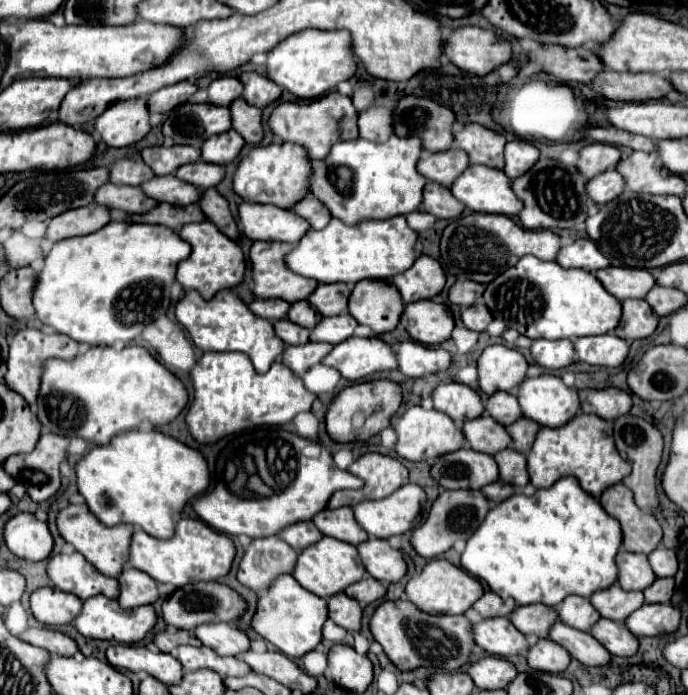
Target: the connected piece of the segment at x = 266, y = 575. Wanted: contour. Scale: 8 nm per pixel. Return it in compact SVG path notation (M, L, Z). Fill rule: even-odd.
M277 535L253 539L239 563L237 581L253 591L265 591L267 583L271 583L275 575L291 573L295 555L297 551L283 543Z

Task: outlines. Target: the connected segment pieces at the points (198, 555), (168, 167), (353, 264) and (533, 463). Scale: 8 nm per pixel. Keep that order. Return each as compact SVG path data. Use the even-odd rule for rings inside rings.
M179 519L175 527L175 535L169 539L155 539L145 531L135 531L131 537L129 549L129 565L145 571L157 583L161 597L167 598L175 589L197 583L197 581L215 581L229 573L235 557L233 541L215 529L211 529L201 519Z
M173 145L173 147L145 147L141 151L143 161L153 169L155 175L175 173L179 165L199 159L199 149L191 145Z
M403 215L383 221L361 221L357 225L345 225L339 219L331 219L321 231L309 229L301 241L285 255L285 265L297 275L315 279L317 283L357 283L363 279L391 279L415 261L413 245L417 233L407 225Z
M577 411L577 413L579 415L575 415L571 421L567 421L557 429L551 429L551 427L539 429L535 443L527 455L527 473L529 473L531 485L537 489L551 487L557 479L573 475L579 479L581 487L597 499L603 489L619 483L623 475L629 475L631 467L625 459L621 459L621 455L615 449L611 423L605 419L599 419L597 415L589 415L583 411Z

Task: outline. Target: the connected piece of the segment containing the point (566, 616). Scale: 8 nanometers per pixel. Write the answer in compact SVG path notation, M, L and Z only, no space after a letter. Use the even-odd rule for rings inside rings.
M569 595L565 597L559 605L557 605L557 613L559 619L575 629L587 631L591 623L595 623L601 615L595 611L595 607L589 603L589 599L585 597L577 597L577 595Z

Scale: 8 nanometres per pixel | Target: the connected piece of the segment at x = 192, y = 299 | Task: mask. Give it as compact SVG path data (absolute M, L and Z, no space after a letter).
M223 289L211 299L203 299L199 291L187 291L175 307L175 317L191 335L195 347L201 351L241 351L249 355L257 373L267 373L285 347L285 343L275 335L271 321L253 315L231 289Z

